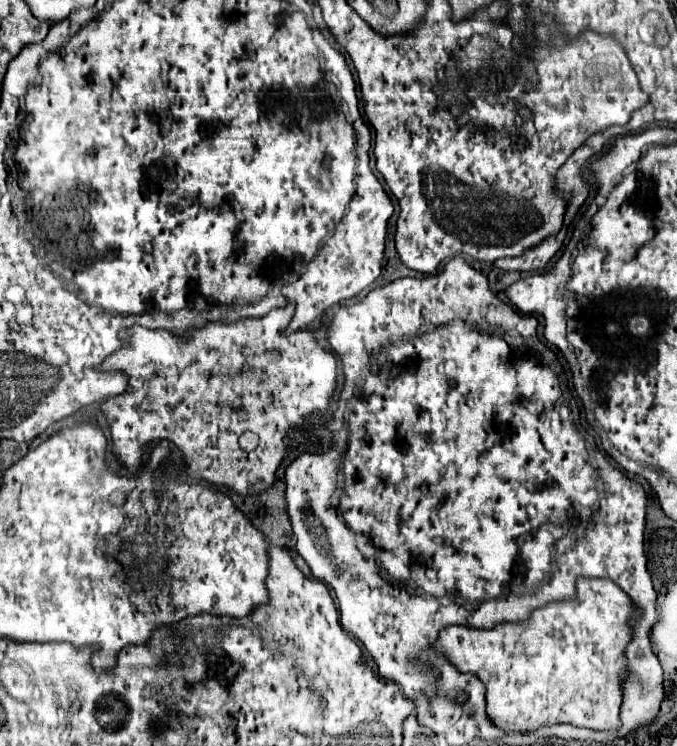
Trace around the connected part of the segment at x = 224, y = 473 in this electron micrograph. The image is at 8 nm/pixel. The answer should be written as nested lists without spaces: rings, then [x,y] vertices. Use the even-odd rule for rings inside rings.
[[[293,304],[271,310],[259,320],[207,324],[203,332],[199,330],[187,340],[173,336],[167,330],[127,330],[129,344],[123,350],[111,354],[101,364],[103,370],[123,370],[129,374],[127,390],[101,404],[101,410],[105,412],[111,426],[113,452],[119,456],[119,460],[133,472],[141,464],[143,448],[149,442],[169,440],[183,452],[189,476],[205,478],[213,484],[227,484],[241,496],[267,490],[273,484],[275,470],[287,454],[283,440],[287,436],[289,440],[299,440],[297,426],[303,424],[309,414],[327,410],[329,398],[335,391],[335,356],[313,342],[309,332],[295,332],[291,336],[279,334],[283,328],[287,328],[291,316]],[[245,430],[251,430],[259,436],[259,446],[251,452],[243,452],[237,442]]]

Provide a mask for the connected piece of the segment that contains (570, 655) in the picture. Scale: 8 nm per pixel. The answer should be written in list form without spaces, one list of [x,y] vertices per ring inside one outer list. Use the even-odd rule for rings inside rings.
[[[579,578],[577,580],[577,600],[575,602],[553,602],[541,610],[535,610],[527,622],[521,624],[497,624],[493,630],[475,630],[475,628],[465,628],[465,626],[447,626],[441,630],[437,648],[461,670],[461,672],[471,672],[483,680],[487,686],[487,714],[489,718],[503,730],[535,730],[539,726],[547,724],[557,724],[557,722],[569,722],[575,726],[585,726],[593,730],[617,730],[619,724],[619,708],[621,708],[621,676],[625,668],[625,646],[631,640],[631,628],[629,628],[629,618],[635,614],[633,602],[625,596],[625,592],[611,580],[607,578]]]

